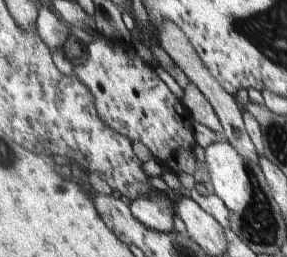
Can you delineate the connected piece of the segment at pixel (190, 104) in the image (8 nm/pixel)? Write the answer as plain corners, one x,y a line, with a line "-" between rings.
192,81
183,89
185,94
182,101
189,110
191,117
200,124
208,127
212,131
220,131
221,138
224,138
224,129
218,115
215,113
211,102
206,95

